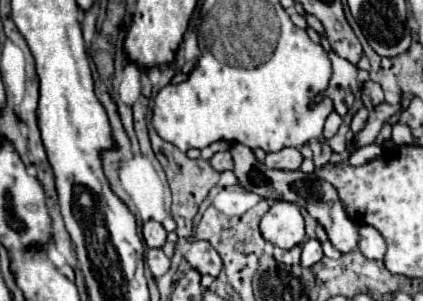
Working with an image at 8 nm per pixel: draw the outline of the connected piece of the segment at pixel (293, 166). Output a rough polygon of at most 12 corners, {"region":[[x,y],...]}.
{"region":[[282,148],[266,156],[264,164],[278,170],[298,170],[298,148]]}

